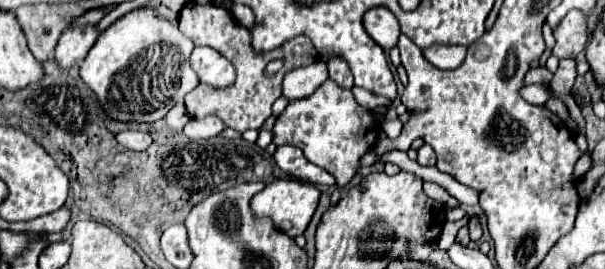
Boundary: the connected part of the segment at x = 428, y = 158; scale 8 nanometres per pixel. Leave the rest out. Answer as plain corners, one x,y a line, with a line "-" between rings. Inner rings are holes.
422,145
418,149
418,159
416,159
420,165
436,165
436,153
430,145

